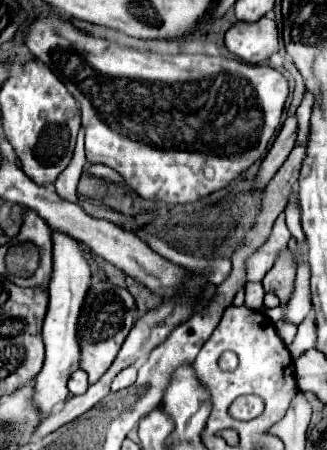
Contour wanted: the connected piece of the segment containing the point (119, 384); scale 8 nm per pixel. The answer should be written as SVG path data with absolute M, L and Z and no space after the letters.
M129 366L129 368L121 370L121 374L113 380L111 390L117 392L117 390L121 390L121 388L127 388L127 386L131 386L131 384L135 382L135 378L137 378L137 368L135 368L135 366Z

